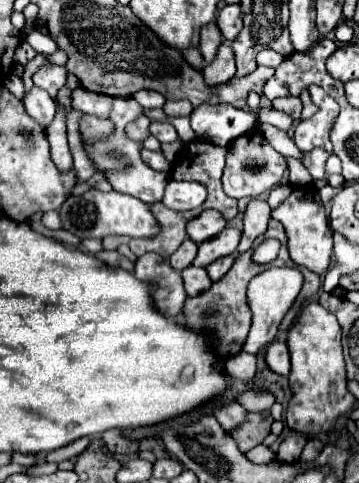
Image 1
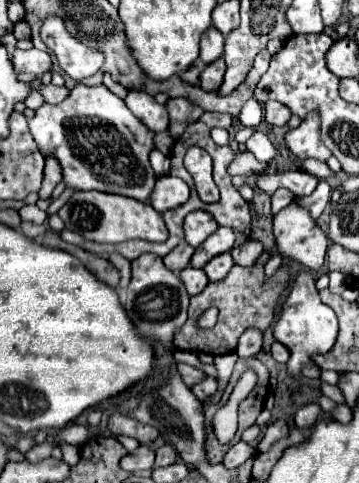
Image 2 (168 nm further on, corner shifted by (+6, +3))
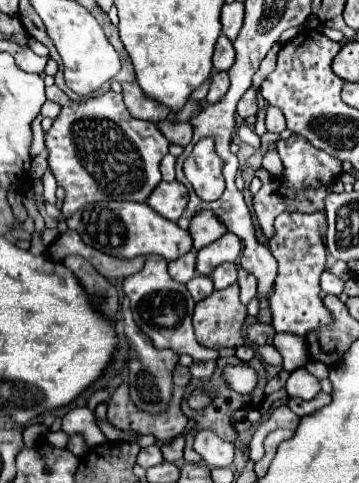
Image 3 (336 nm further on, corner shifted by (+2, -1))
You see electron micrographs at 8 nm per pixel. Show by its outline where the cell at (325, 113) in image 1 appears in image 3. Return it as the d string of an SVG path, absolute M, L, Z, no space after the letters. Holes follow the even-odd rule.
M302 135L278 141L278 153L284 163L284 177L290 189L326 187L342 173L342 161L314 149Z

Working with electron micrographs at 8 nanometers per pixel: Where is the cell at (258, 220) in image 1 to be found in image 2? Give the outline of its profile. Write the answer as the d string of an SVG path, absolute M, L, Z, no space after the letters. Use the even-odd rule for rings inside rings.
M252 239L252 241L244 241L240 247L234 247L230 253L232 253L232 259L234 259L234 263L236 265L242 265L242 267L252 267L256 261L258 261L258 257L262 255L262 243L260 241L256 241L256 239Z

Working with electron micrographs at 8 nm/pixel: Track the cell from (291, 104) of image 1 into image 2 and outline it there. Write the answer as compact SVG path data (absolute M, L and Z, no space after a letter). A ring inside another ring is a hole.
M268 101L264 105L264 119L270 123L270 125L278 125L278 127L284 127L290 119L290 111L286 111L286 107L278 101Z

